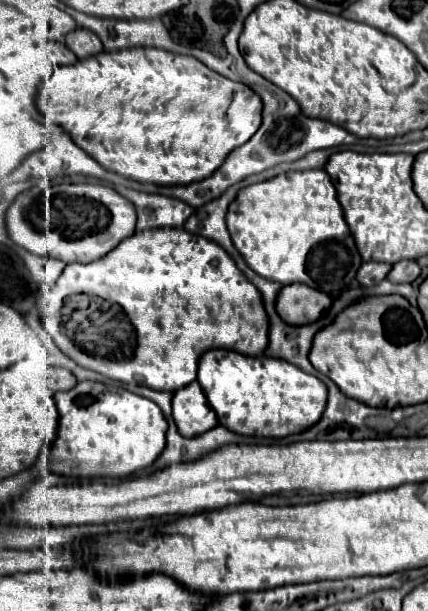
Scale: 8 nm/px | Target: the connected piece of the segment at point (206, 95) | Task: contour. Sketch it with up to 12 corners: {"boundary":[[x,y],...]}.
{"boundary":[[188,55],[56,67],[38,109],[104,169],[186,185],[262,123]]}

